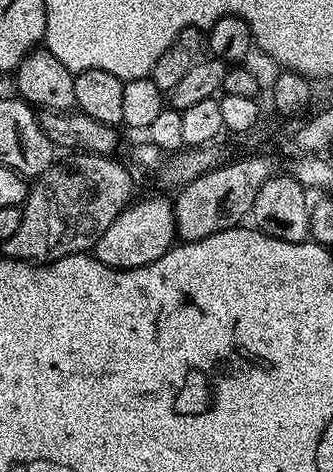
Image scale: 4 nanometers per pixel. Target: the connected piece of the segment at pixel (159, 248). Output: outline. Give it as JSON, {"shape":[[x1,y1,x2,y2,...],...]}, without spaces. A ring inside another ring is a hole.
{"shape":[[152,197,138,204,137,202,131,203,110,224,108,231,100,235,100,239,94,244,92,253,100,263,113,269,144,267,160,259,160,255,164,255,172,248,176,241,175,227,174,206,169,200]]}

